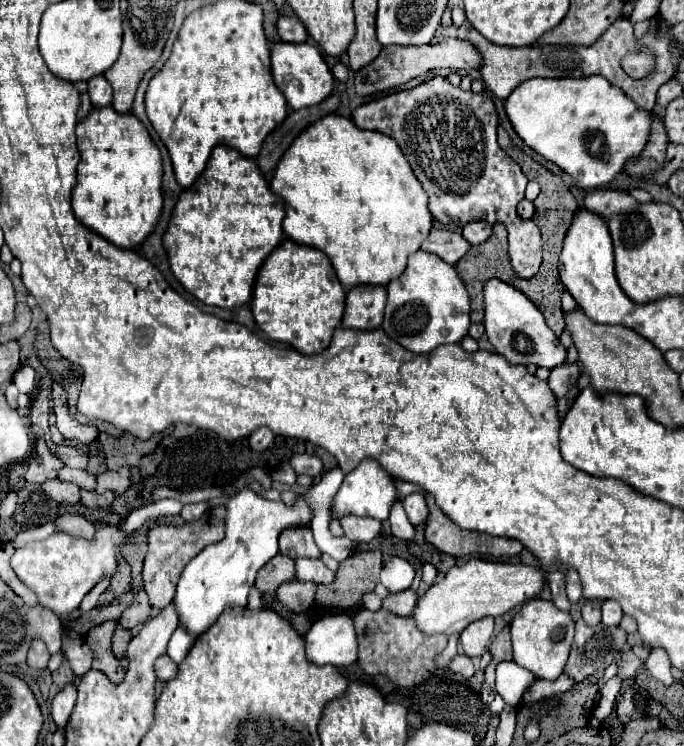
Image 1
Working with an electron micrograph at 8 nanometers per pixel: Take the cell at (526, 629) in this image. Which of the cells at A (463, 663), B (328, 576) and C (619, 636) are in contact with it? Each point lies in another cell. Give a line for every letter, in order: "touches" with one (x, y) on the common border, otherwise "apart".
A: apart
B: apart
C: touches (570, 648)

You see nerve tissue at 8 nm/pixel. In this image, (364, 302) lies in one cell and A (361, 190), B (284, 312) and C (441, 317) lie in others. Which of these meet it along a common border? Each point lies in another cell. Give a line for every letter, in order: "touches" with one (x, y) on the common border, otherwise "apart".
A: touches (367, 284)
B: touches (344, 307)
C: touches (385, 307)

